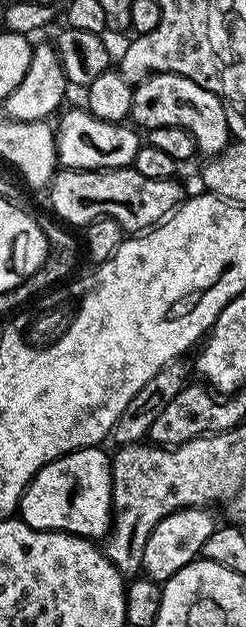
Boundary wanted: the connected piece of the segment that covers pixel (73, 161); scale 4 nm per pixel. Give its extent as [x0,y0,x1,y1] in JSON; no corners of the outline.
[56,106,140,172]

